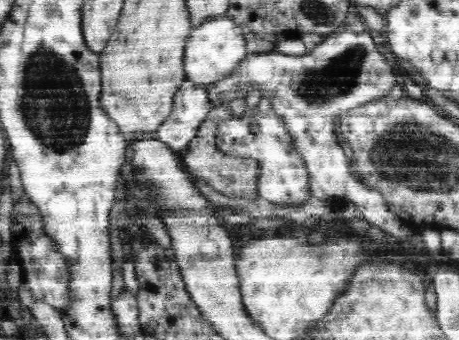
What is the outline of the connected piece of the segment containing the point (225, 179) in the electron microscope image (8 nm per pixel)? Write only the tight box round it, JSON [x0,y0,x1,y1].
[182,99,261,199]

